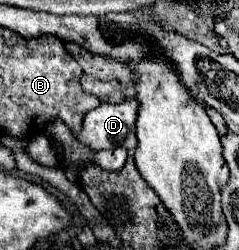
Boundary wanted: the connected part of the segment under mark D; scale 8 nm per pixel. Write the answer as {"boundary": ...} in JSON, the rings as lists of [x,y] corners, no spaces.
{"boundary":[[[125,100],[121,104],[101,104],[83,116],[83,126],[73,136],[91,150],[111,150],[117,146],[135,150],[137,108],[139,106],[135,100]]]}

